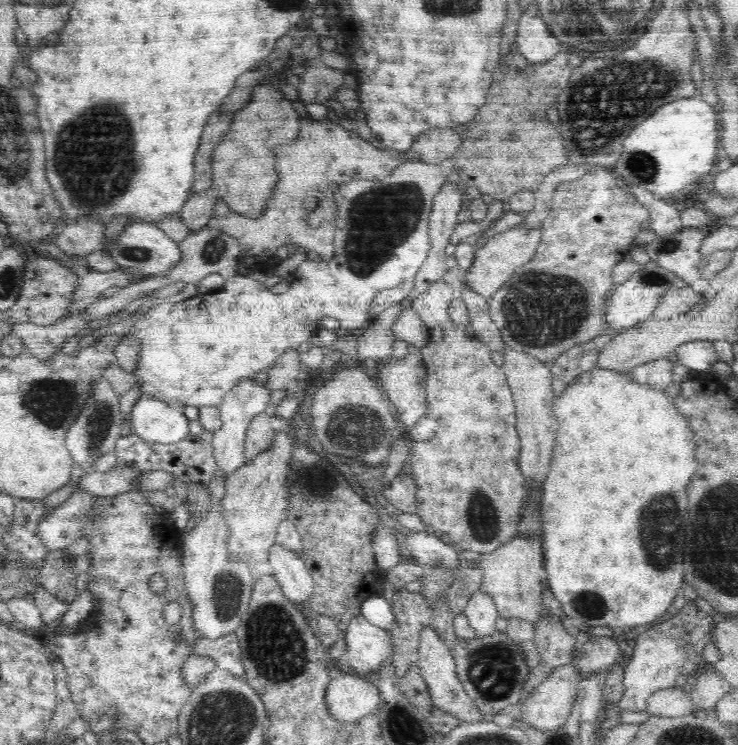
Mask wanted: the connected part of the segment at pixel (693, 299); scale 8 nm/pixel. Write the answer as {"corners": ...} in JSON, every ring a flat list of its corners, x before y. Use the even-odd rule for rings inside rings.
{"corners":[[690,286,667,290,658,302,652,318,662,319,675,314,684,315,701,302,701,296,702,294]]}

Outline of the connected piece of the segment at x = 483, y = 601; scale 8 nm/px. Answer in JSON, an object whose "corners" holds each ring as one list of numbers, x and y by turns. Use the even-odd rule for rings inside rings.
{"corners":[[476,590,463,614,469,620,477,638,484,638,496,632,498,611,489,594]]}

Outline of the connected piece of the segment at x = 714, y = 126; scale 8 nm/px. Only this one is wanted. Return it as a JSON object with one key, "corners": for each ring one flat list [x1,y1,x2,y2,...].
{"corners":[[695,94,690,98,668,102,628,134,622,142,623,152,613,170,625,187,643,188,659,199,669,199,672,195,682,198,690,186,710,178,715,171,718,128,718,110,708,105,702,96]]}

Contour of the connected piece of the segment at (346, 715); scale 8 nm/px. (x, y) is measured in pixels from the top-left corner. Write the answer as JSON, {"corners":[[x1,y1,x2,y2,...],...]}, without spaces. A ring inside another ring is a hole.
{"corners":[[343,673,328,684,326,707,339,722,357,722,379,710,382,697,374,683,364,676]]}

